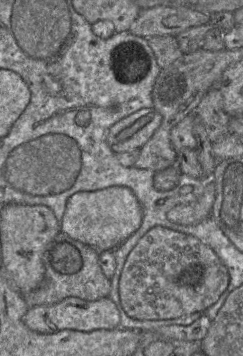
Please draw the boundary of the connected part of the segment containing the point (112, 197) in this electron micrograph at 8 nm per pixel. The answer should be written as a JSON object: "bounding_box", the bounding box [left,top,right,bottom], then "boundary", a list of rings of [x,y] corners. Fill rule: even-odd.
{"bounding_box":[60,186,142,253],"boundary":[[[115,186],[72,195],[67,201],[66,210],[60,222],[60,231],[101,253],[113,251],[119,247],[139,229],[142,218],[141,205],[132,190]]]}

